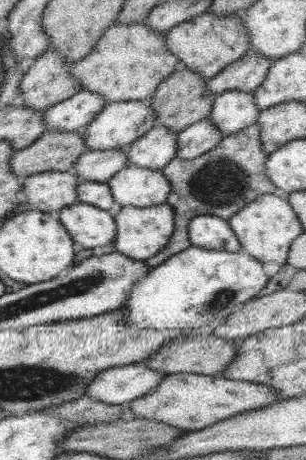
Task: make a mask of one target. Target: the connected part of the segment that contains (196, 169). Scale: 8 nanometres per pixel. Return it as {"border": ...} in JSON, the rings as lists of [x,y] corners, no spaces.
{"border":[[[254,123],[237,133],[225,136],[212,150],[202,156],[186,160],[174,157],[161,169],[171,186],[167,203],[175,212],[174,234],[165,248],[145,260],[150,269],[154,269],[155,265],[161,265],[167,258],[180,251],[191,248],[188,246],[186,232],[188,220],[201,215],[228,220],[246,206],[246,203],[261,194],[274,194],[277,186],[270,182],[266,174],[265,162],[268,157],[261,145],[259,126]]]}

